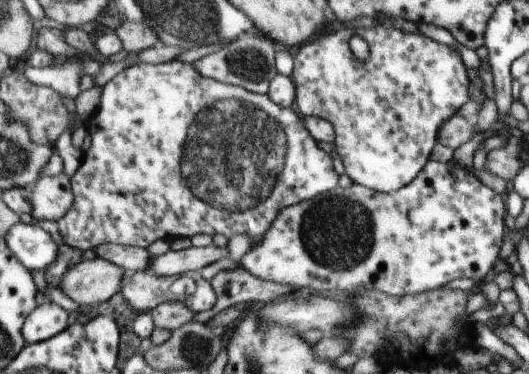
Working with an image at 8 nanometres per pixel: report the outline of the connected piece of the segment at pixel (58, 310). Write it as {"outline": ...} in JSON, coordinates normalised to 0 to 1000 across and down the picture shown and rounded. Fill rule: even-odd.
{"outline":[[[95,805],[74,816],[53,845],[43,874],[43,896],[51,904],[51,917],[91,912],[125,885],[132,869],[129,866],[130,840],[125,826]]]}

